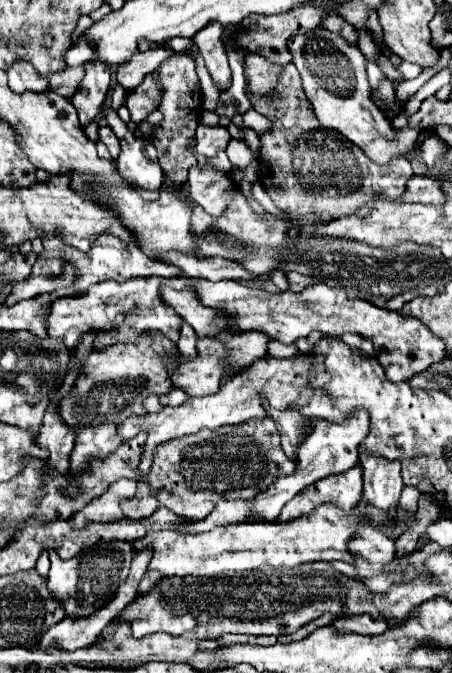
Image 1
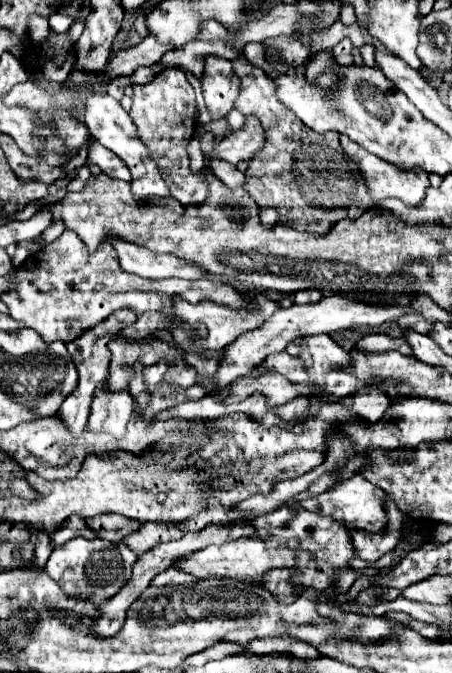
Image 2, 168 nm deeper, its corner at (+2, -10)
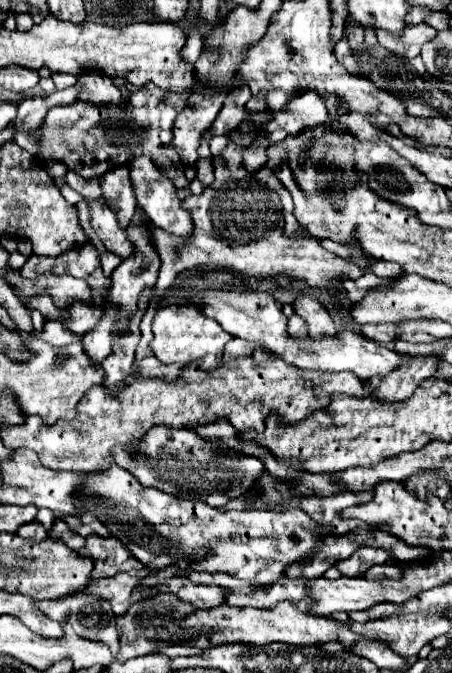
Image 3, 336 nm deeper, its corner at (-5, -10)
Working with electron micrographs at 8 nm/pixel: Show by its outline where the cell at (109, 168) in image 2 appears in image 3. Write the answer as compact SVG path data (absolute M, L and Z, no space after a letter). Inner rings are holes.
M117 167L109 173L105 173L99 179L99 183L103 189L103 199L111 205L113 213L117 215L117 221L121 223L121 227L127 227L137 209L137 199L133 195L133 187L129 183L129 169Z

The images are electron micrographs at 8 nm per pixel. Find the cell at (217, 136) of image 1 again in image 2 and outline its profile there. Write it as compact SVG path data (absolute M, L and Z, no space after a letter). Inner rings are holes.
M248 117L246 127L240 131L232 131L230 135L224 135L214 145L214 149L208 153L208 159L218 157L222 161L236 165L242 159L244 161L252 159L254 153L262 147L262 143L264 143L264 135L262 135L262 127L260 127L258 119Z

